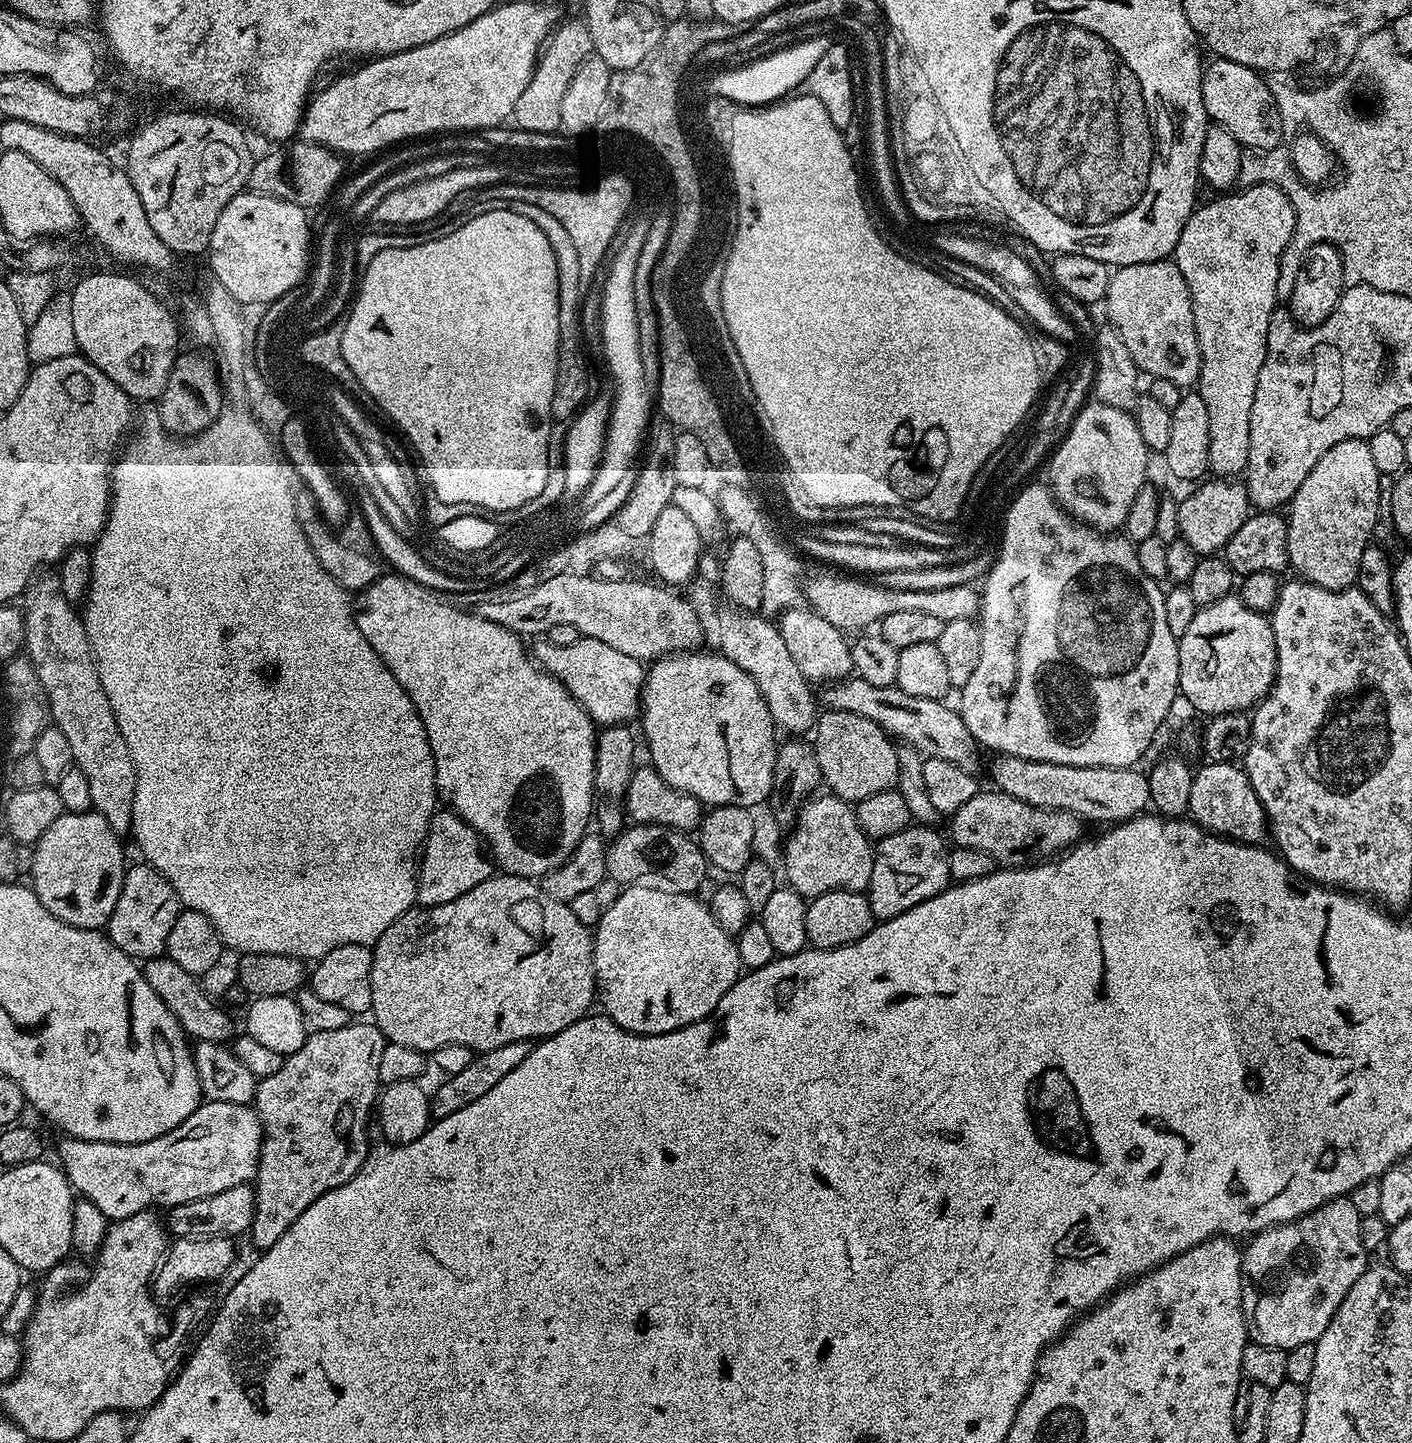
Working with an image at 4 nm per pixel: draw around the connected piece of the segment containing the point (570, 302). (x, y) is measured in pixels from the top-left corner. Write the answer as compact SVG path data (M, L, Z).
M516 204L514 214L522 214L535 221L536 225L545 231L552 231L558 252L555 255L558 266L558 322L560 323L560 357L556 360L556 381L554 394L556 396L556 413L553 420L571 421L585 407L588 400L588 364L584 361L584 352L580 349L580 296L585 291L580 285L580 267L578 253L574 251L574 241L562 227L562 222L556 224L552 216L540 212L540 208L528 208L528 204Z

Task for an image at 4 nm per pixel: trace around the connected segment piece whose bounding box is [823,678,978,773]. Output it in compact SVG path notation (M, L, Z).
M859 678L838 680L825 688L828 688L824 692L825 709L858 714L877 724L893 741L913 747L924 758L946 758L946 762L954 762L954 766L962 766L962 770L970 773L977 771L977 742L970 730L966 730L966 722L962 722L959 711L955 707L947 708L944 700L914 698L914 694L906 694L906 690L901 688L870 686L870 682Z

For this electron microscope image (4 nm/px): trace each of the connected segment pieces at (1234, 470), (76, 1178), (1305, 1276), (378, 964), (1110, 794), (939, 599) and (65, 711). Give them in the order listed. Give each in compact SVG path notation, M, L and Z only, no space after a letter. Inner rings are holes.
M1249 184L1231 194L1217 196L1220 197L1209 204L1201 203L1186 226L1182 226L1174 263L1182 278L1186 278L1194 310L1194 330L1200 351L1198 391L1210 414L1208 472L1216 478L1236 478L1250 458L1250 406L1254 406L1258 370L1262 370L1266 358L1270 318L1278 306L1280 259L1296 232L1296 211L1277 184Z
M204 1100L194 1110L194 1114L186 1118L186 1122L141 1144L115 1144L71 1138L61 1141L58 1164L67 1176L68 1183L72 1185L73 1193L94 1202L94 1206L102 1210L109 1222L115 1222L149 1209L159 1209L159 1204L161 1209L167 1210L182 1202L194 1202L198 1198L210 1198L210 1194L222 1194L222 1190L230 1190L230 1186L255 1181L264 1141L264 1127L252 1104Z
M1351 1199L1331 1200L1300 1220L1276 1224L1264 1232L1256 1233L1247 1241L1248 1249L1245 1247L1242 1252L1242 1267L1244 1314L1251 1343L1285 1350L1316 1343L1326 1326L1330 1326L1330 1318L1334 1318L1350 1286L1354 1286L1354 1282L1362 1278L1364 1269L1369 1267L1370 1256L1362 1246L1360 1217L1360 1212L1354 1210Z
M493 874L486 882L474 886L474 890L462 894L462 898L454 898L454 902L442 902L442 906L433 908L414 906L406 914L399 916L376 939L372 948L372 965L370 966L371 1019L387 1043L410 1046L425 1054L431 1054L434 1050L438 1050L438 1046L447 1044L461 1044L472 1049L473 1053L479 1054L498 1050L498 1046L506 1046L506 1042L519 1040L539 1042L566 1030L566 1026L589 1015L591 1008L588 1007L594 1004L598 996L596 971L592 961L593 939L590 929L582 922L578 922L578 918L574 918L571 907L559 904L557 900L550 898L550 894L546 894L539 883L523 876Z
M999 754L991 759L992 780L996 783L993 785L999 791L1010 794L1010 798L1018 798L1018 802L1030 802L1030 806L1069 812L1084 822L1093 820L1096 824L1104 824L1100 826L1122 824L1141 815L1150 804L1148 777L1136 766L1066 766Z
M838 574L842 576L816 576L809 584L805 583L802 588L802 596L806 601L807 607L817 612L830 626L839 628L848 634L856 634L861 630L868 630L871 626L879 625L886 614L894 614L894 610L922 610L934 618L939 618L942 623L949 624L958 618L967 620L976 620L980 614L981 593L975 592L972 584L963 584L962 586L950 586L950 590L886 590L879 582L873 582L868 578L857 578L852 574Z
M33 579L22 597L25 624L23 647L26 649L27 659L31 660L34 670L38 670L38 678L46 690L51 723L62 730L62 734L66 734L66 739L70 741L73 765L80 768L90 782L92 808L100 812L106 822L110 822L110 830L118 834L131 833L136 771L132 765L130 750L126 746L126 738L122 738L122 730L118 730L110 698L106 698L106 690L102 690L81 613L69 602L66 594L62 594L59 579L40 579Z

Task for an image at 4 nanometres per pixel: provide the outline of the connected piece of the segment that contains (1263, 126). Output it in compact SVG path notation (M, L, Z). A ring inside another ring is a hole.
M1212 58L1203 65L1200 81L1202 82L1202 102L1206 106L1209 121L1222 130L1230 130L1238 138L1241 148L1255 150L1263 154L1281 147L1280 139L1284 136L1286 121L1280 115L1274 94L1268 80L1255 68L1242 66L1242 62L1230 62Z

